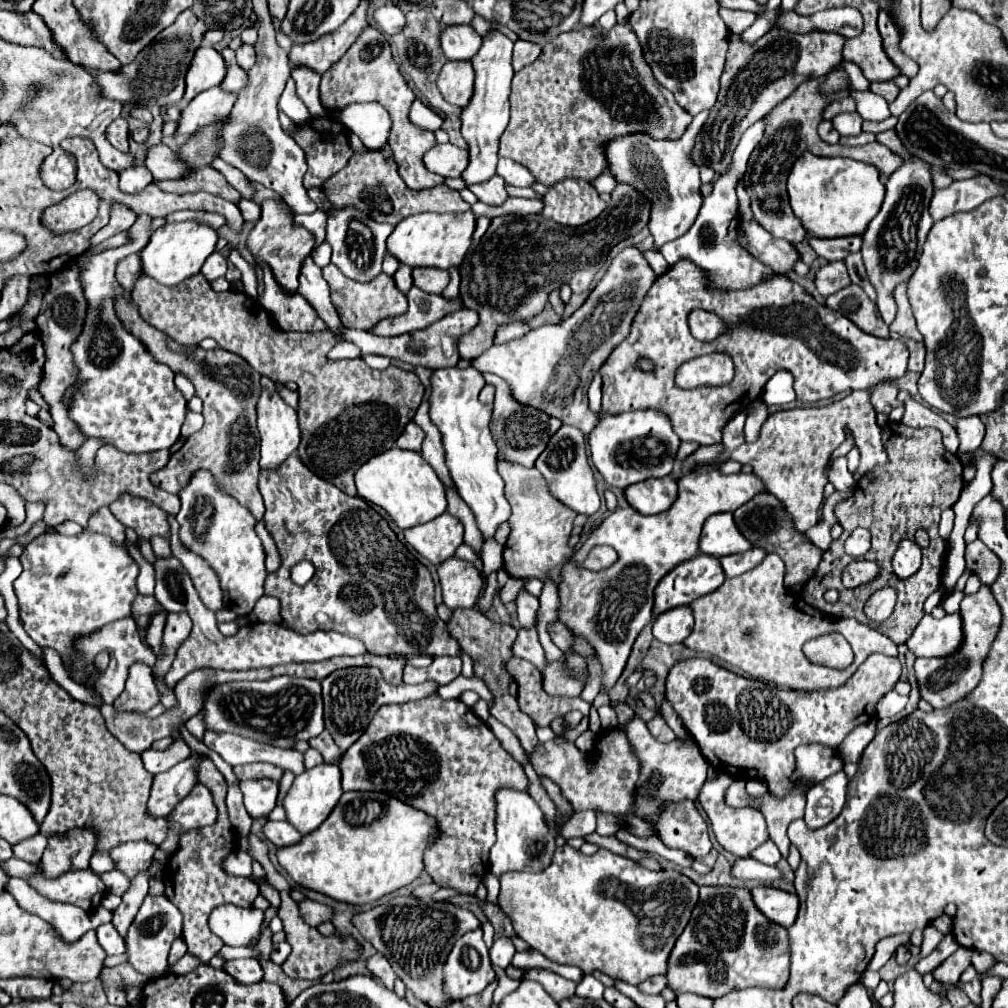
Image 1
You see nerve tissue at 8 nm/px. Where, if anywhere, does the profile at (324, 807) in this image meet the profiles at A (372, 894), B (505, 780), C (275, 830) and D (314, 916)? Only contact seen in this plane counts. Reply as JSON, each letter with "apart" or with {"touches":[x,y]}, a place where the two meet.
{"A":{"touches":[326,818]},"B":{"touches":[340,779]},"C":{"touches":[295,827]},"D":"apart"}

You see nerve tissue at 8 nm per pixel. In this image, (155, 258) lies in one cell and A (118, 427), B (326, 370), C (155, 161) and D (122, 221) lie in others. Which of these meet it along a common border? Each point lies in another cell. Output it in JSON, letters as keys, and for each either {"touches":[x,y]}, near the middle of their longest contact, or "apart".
{"A":{"touches":[147,242]},"B":{"touches":[167,285]},"C":"apart","D":"apart"}

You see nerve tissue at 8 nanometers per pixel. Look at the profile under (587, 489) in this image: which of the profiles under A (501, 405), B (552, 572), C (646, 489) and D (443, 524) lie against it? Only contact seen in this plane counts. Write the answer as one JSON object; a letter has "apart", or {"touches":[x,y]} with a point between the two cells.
{"A":{"touches":[547,444]},"B":{"touches":[553,493]},"C":"apart","D":"apart"}

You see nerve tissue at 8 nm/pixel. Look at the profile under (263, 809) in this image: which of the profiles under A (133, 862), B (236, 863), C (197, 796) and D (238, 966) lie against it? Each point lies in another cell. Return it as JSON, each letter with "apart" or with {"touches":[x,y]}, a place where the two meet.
{"A":"apart","B":"apart","C":"apart","D":"apart"}

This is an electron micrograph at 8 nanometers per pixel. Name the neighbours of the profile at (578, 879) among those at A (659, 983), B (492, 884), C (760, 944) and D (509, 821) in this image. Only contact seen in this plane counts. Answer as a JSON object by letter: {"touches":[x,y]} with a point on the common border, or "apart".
{"A":{"touches":[650,976]},"B":{"touches":[499,890]},"C":{"touches":[683,930]},"D":{"touches":[531,871]}}

